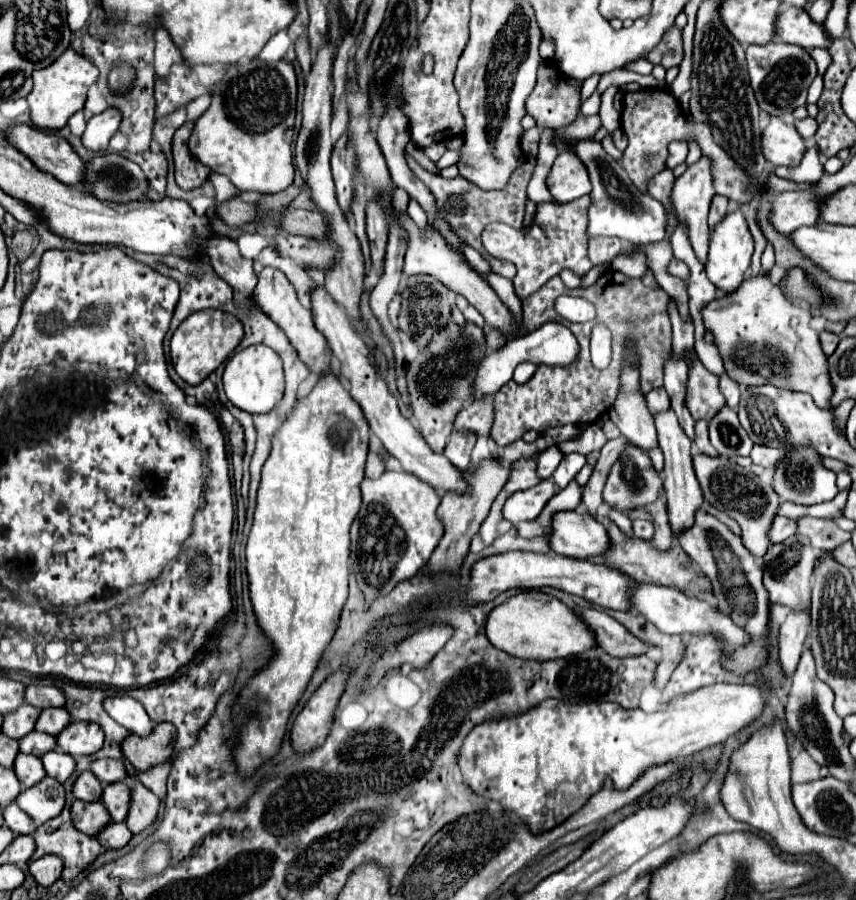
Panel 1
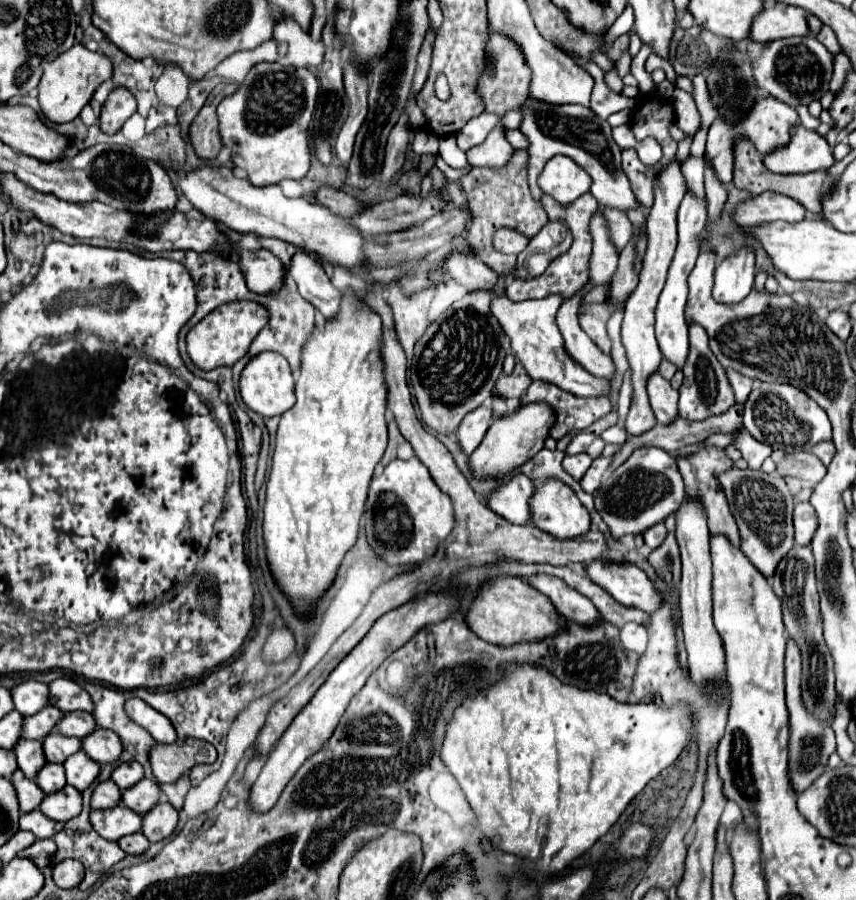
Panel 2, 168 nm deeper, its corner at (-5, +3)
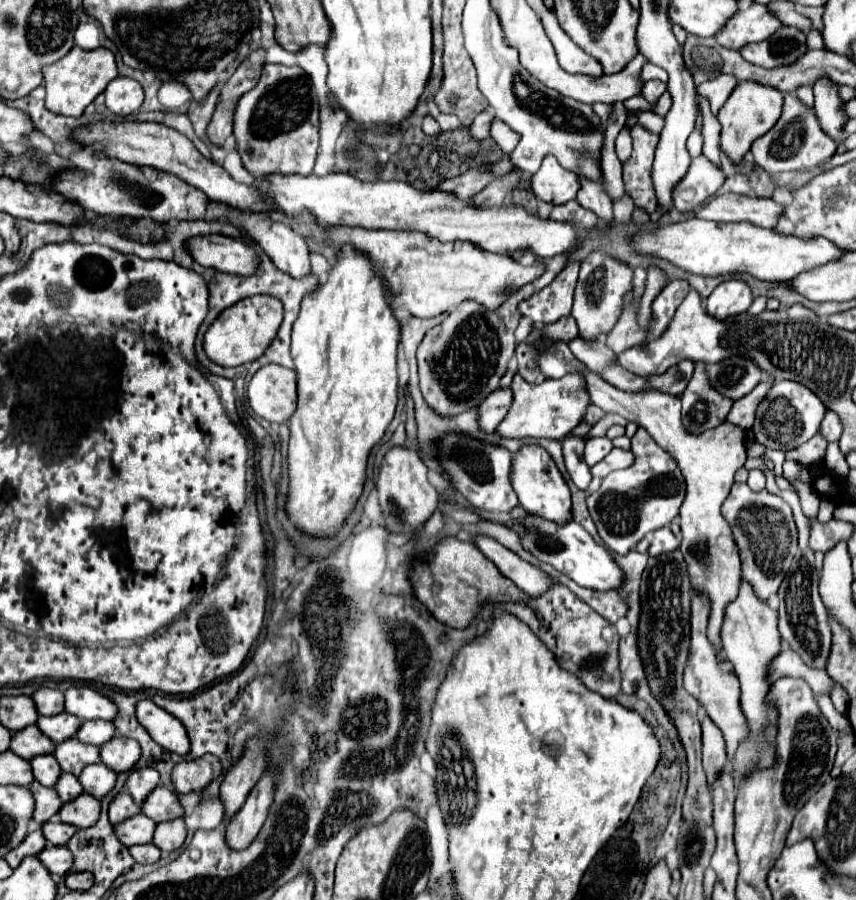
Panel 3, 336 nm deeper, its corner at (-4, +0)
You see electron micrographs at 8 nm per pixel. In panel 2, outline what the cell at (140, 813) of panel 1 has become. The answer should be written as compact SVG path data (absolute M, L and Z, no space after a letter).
M158 803L146 815L142 815L142 833L148 841L162 841L168 837L178 823L178 811L170 803Z

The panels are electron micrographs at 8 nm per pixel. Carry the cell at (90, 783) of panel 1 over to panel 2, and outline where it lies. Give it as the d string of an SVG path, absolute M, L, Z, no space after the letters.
M112 779L100 781L92 793L90 805L94 809L108 809L108 807L116 807L120 805L120 789Z

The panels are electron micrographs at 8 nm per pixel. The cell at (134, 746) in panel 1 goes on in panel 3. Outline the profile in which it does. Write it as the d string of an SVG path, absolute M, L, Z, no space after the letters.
M205 754L197 760L181 762L173 768L173 786L179 794L189 792L203 792L211 780L219 778L223 774L223 766L217 756Z

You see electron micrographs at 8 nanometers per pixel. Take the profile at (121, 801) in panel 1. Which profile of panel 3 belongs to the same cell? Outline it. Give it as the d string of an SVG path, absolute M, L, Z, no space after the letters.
M157 786L145 804L141 806L143 814L153 818L155 822L165 822L165 820L175 820L183 816L183 806L179 804L179 798L173 790L167 790L163 786Z

